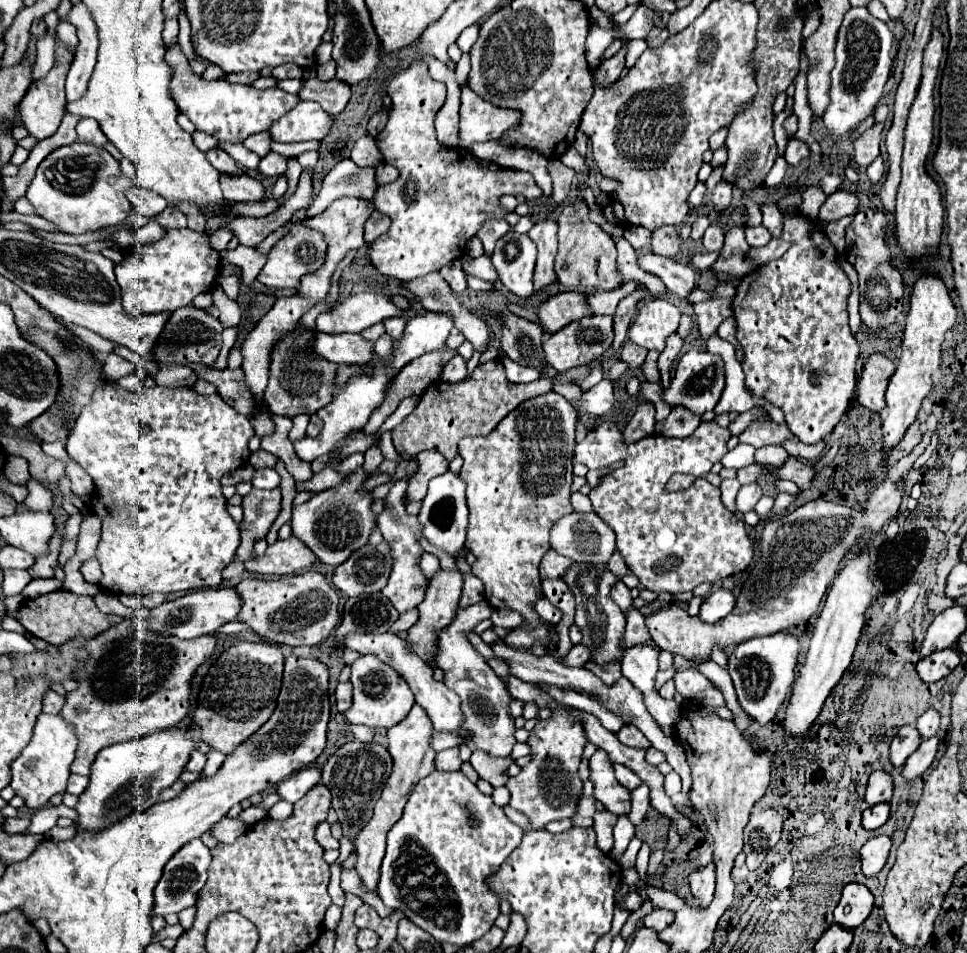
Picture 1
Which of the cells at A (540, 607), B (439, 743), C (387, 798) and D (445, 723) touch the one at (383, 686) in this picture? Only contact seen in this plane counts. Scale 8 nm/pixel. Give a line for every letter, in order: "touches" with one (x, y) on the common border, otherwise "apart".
A: apart
B: apart
C: touches (403, 719)
D: touches (395, 672)

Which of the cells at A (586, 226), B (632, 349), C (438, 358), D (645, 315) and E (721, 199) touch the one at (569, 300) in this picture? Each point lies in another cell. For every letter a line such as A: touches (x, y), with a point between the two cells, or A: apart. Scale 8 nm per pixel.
A: touches (580, 287)
B: apart
C: apart
D: apart
E: apart

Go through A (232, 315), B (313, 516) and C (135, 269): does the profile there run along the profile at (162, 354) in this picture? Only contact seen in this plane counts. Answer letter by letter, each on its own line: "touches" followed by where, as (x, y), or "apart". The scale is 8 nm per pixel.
A: touches (220, 323)
B: apart
C: touches (178, 308)

